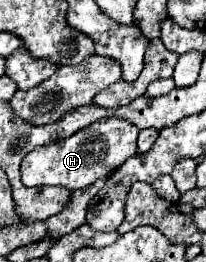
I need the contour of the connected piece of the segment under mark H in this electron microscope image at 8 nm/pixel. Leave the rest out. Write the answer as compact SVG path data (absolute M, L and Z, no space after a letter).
M108 118L90 124L82 132L68 136L66 140L58 140L52 144L44 144L28 152L22 160L22 184L24 186L64 186L68 190L88 188L94 180L108 176L116 168L120 168L130 156L138 152L138 128L134 128L128 120Z

